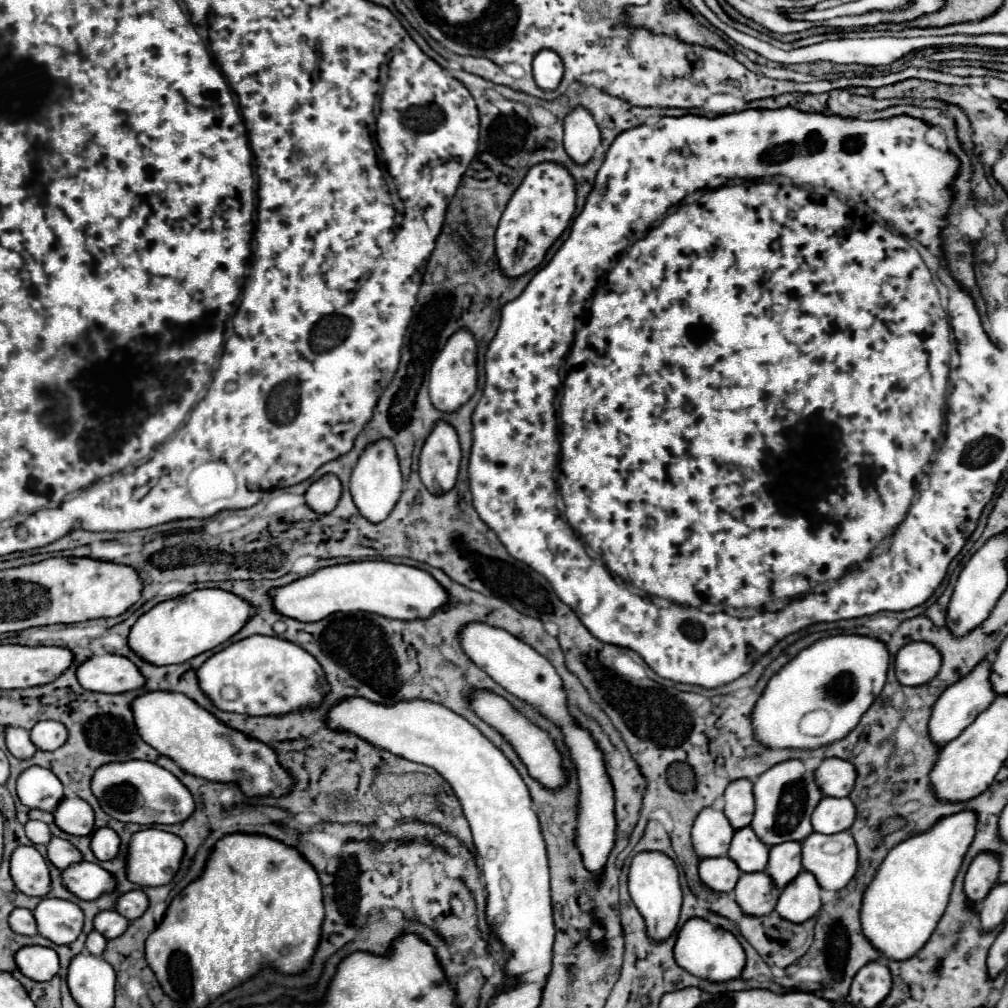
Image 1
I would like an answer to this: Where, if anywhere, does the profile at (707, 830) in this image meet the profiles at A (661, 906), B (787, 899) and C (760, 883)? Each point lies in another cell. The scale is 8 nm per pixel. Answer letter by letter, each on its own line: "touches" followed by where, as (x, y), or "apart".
A: apart
B: apart
C: apart

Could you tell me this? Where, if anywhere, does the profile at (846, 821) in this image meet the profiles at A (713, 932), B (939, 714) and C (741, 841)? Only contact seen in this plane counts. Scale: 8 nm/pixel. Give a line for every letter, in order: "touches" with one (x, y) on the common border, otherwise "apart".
A: apart
B: apart
C: apart

